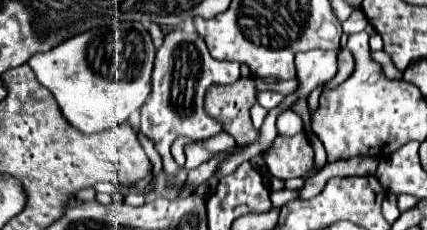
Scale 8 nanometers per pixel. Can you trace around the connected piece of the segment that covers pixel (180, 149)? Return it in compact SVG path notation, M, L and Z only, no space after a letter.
M178 138L174 144L172 144L172 158L176 160L178 166L184 166L184 144L192 142L190 138Z

